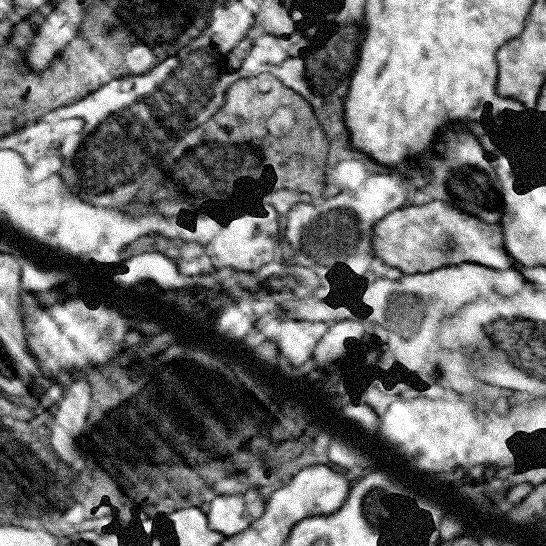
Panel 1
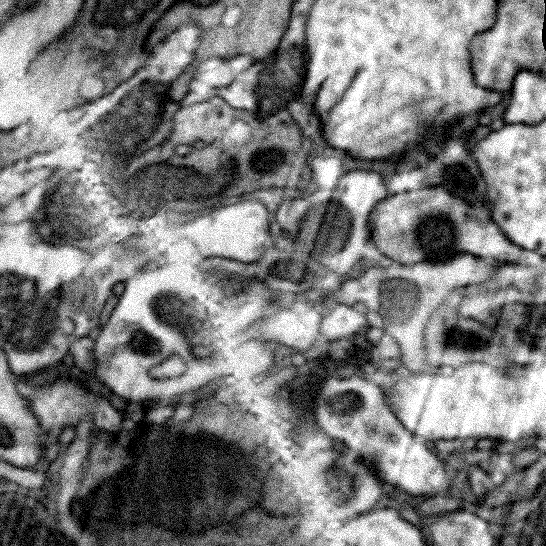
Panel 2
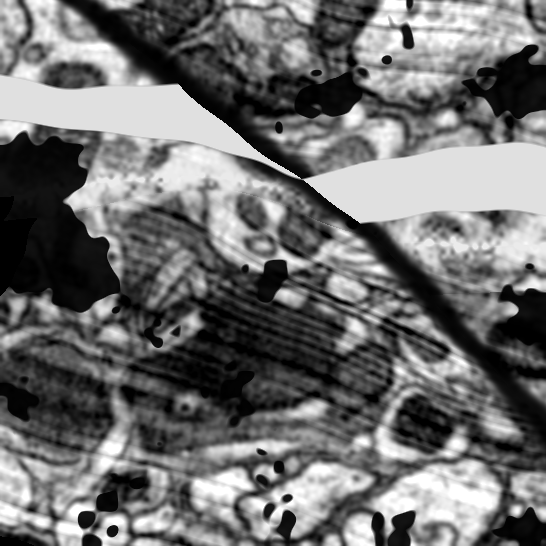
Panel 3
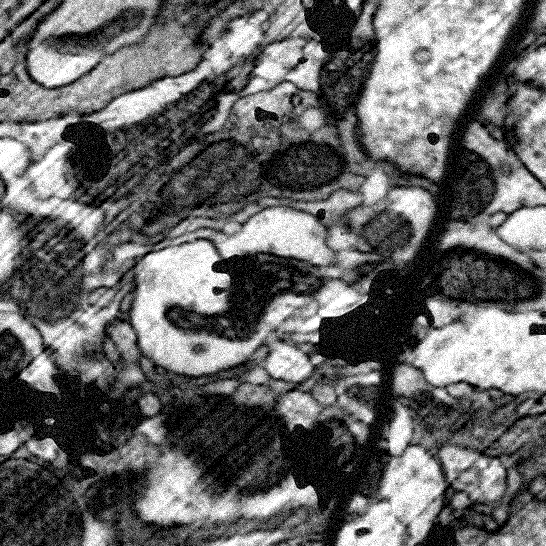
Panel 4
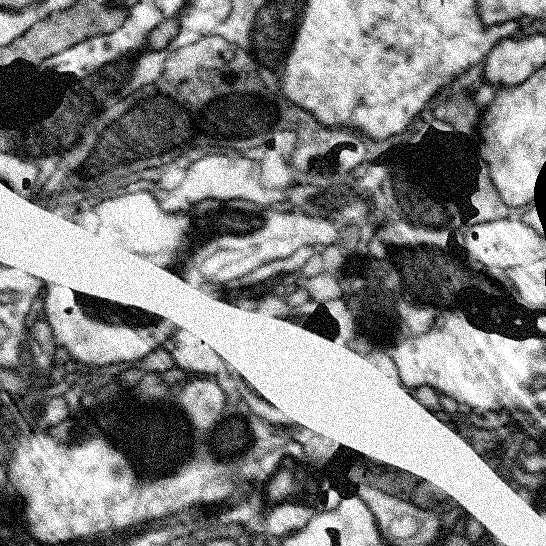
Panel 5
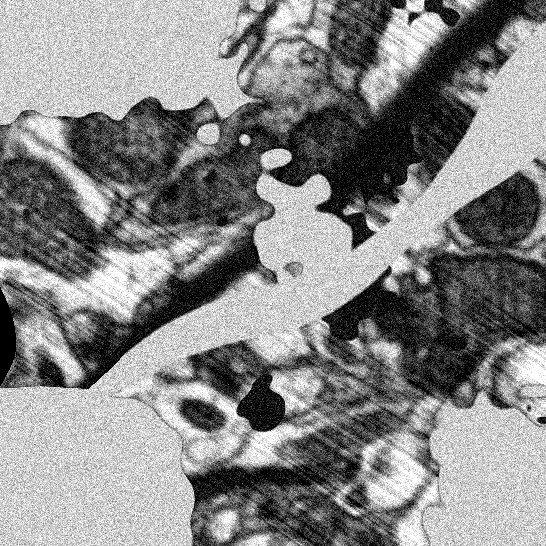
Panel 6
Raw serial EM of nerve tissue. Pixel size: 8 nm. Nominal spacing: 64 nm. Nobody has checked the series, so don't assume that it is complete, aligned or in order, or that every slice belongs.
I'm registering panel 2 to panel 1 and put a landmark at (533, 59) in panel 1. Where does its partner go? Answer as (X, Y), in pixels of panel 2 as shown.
(506, 48)

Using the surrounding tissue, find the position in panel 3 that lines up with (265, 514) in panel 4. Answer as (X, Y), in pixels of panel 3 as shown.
(283, 423)

